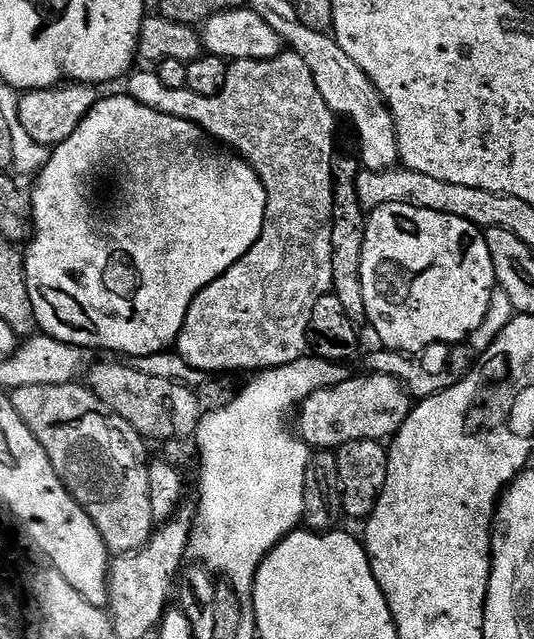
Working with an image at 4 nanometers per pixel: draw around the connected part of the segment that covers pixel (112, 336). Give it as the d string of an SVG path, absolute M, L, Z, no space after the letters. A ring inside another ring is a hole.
M122 95L122 97L102 96L95 103L95 107L92 111L90 111L83 119L83 123L79 123L79 127L75 131L75 135L71 135L71 139L67 139L62 143L62 145L56 146L56 148L50 152L49 162L41 168L40 173L36 174L35 180L32 184L33 183L33 193L31 189L31 200L33 202L33 220L31 222L32 233L31 240L28 242L28 245L30 244L29 250L26 248L23 256L25 259L27 295L31 295L31 303L38 310L43 311L44 336L53 337L56 341L62 341L68 345L75 345L82 351L88 351L88 349L110 349L113 353L126 353L129 357L153 357L156 353L163 352L168 345L170 348L170 346L176 342L179 331L183 327L183 319L187 319L187 311L191 307L193 300L199 295L199 291L203 291L215 279L222 277L236 261L243 259L243 255L247 255L247 251L251 251L251 247L257 242L259 235L263 231L263 219L265 218L265 212L267 211L267 191L263 187L263 183L259 179L257 172L255 172L254 169L242 159L242 157L238 157L237 154L232 151L226 151L224 148L218 147L211 140L209 134L201 130L198 125L195 125L185 119L179 119L178 117L172 117L166 113L155 111L154 109L139 103L134 100L133 97L128 95Z

